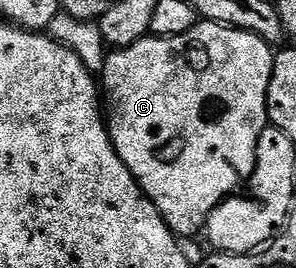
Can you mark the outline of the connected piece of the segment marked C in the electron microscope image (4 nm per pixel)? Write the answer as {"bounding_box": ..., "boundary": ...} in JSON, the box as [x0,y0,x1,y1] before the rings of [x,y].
{"bounding_box":[102,22,273,238],"boundary":[[[198,22],[186,34],[177,36],[153,36],[151,34],[139,40],[132,48],[117,48],[109,51],[104,57],[102,73],[102,96],[106,101],[106,123],[112,139],[114,150],[122,162],[134,174],[138,186],[154,202],[154,206],[162,214],[162,218],[175,232],[177,237],[192,238],[205,231],[208,219],[219,204],[224,203],[237,191],[240,183],[251,181],[252,171],[256,169],[256,151],[258,138],[262,130],[269,127],[268,123],[268,91],[272,77],[273,45],[266,43],[253,32],[244,32],[241,28],[229,28],[227,24]]]}

